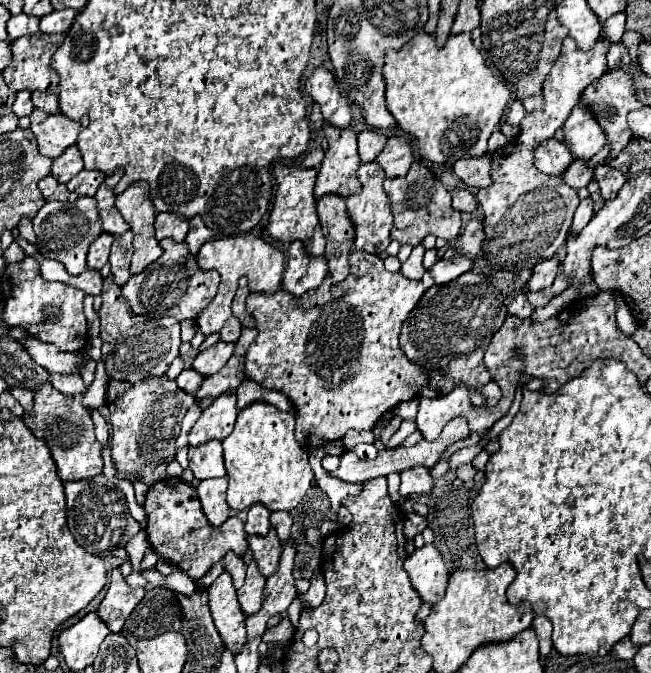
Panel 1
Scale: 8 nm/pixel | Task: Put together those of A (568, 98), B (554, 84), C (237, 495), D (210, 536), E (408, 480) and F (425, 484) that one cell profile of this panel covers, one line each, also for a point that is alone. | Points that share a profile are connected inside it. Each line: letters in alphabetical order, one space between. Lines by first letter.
A B
C
D
E F

